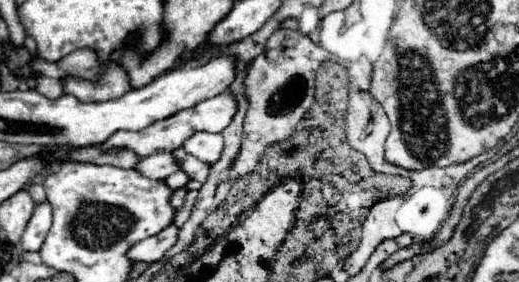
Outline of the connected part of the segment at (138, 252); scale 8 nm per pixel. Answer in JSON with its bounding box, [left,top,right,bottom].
[128,226,178,262]

